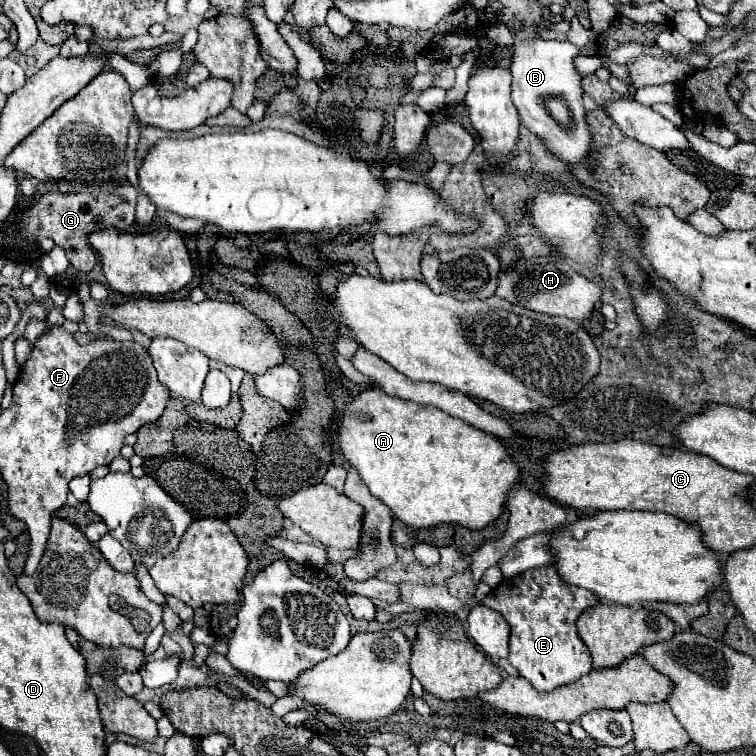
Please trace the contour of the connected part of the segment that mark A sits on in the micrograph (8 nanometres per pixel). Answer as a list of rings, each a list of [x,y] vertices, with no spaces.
[[[380,389],[362,391],[362,395],[348,405],[338,431],[338,445],[348,463],[358,469],[372,495],[386,503],[392,513],[410,527],[456,523],[470,531],[482,531],[502,515],[508,491],[520,483],[520,467],[496,437],[444,413],[438,407],[396,399]]]

